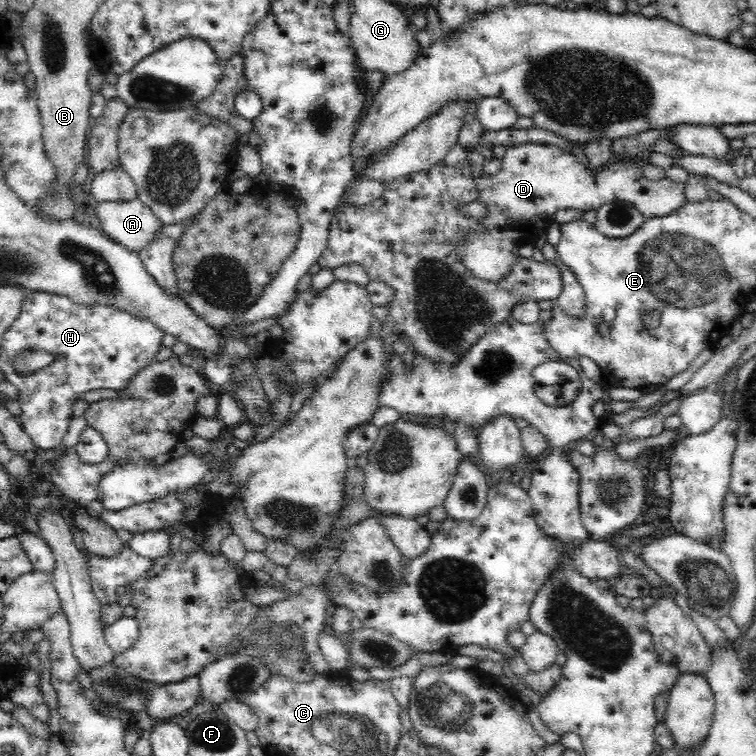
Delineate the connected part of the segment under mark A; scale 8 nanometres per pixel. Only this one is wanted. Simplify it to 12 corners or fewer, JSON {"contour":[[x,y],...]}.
{"contour":[[138,198],[97,202],[98,228],[131,251],[163,226]]}

